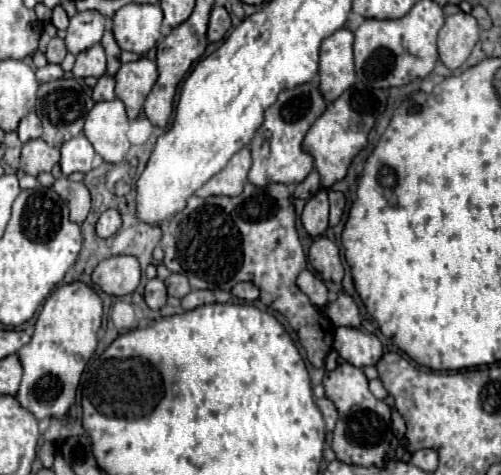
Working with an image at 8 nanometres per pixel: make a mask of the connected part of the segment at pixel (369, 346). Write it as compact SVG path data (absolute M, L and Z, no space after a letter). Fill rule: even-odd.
M345 326L335 330L333 348L339 352L343 360L351 362L357 368L375 366L383 350L375 334L369 334L361 328L345 328Z

